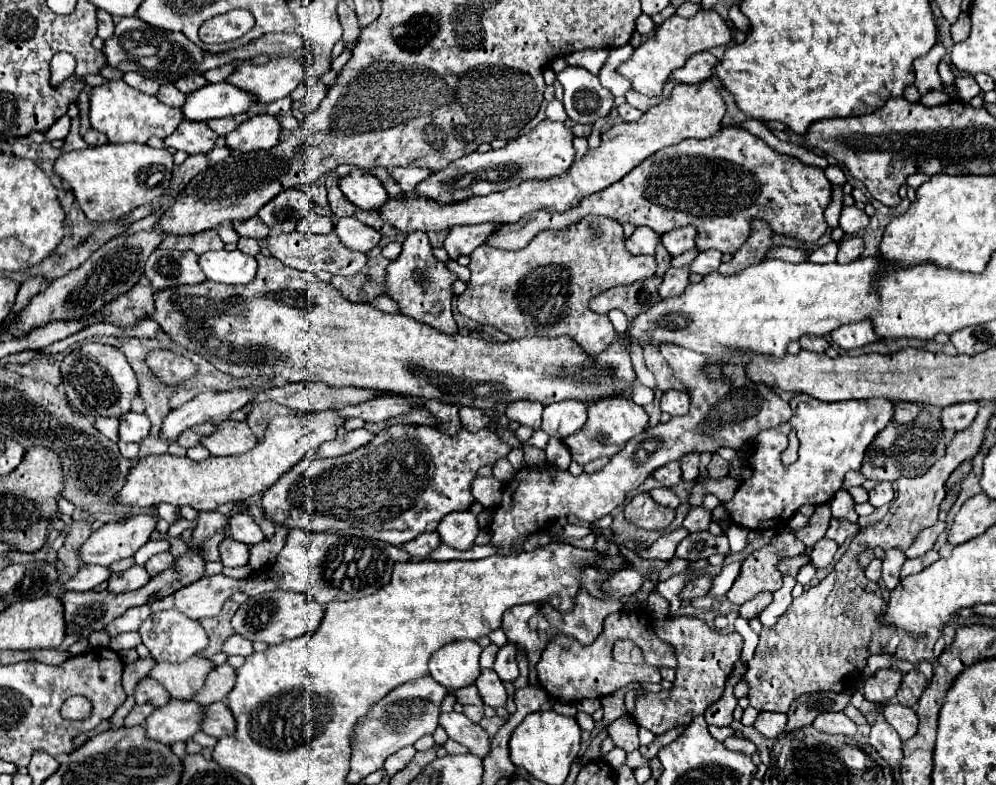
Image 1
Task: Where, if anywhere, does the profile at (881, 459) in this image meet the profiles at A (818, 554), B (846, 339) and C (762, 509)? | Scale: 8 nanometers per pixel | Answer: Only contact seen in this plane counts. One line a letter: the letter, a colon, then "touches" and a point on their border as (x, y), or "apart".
A: apart
B: apart
C: touches (872, 441)

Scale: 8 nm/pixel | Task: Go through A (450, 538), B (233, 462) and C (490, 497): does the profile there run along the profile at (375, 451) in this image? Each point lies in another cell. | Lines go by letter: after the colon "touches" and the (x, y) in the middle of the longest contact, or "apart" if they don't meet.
A: touches (449, 513)
B: touches (284, 474)
C: touches (470, 488)

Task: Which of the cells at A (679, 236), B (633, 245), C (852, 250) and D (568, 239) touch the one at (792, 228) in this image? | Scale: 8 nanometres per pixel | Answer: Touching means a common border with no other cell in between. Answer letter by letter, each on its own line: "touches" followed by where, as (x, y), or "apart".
A: touches (682, 226)
B: touches (649, 227)
C: apart
D: touches (554, 229)

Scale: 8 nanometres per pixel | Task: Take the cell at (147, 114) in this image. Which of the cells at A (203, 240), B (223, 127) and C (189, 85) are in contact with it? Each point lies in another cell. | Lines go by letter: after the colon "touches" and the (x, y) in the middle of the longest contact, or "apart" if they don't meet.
A: apart
B: apart
C: apart

